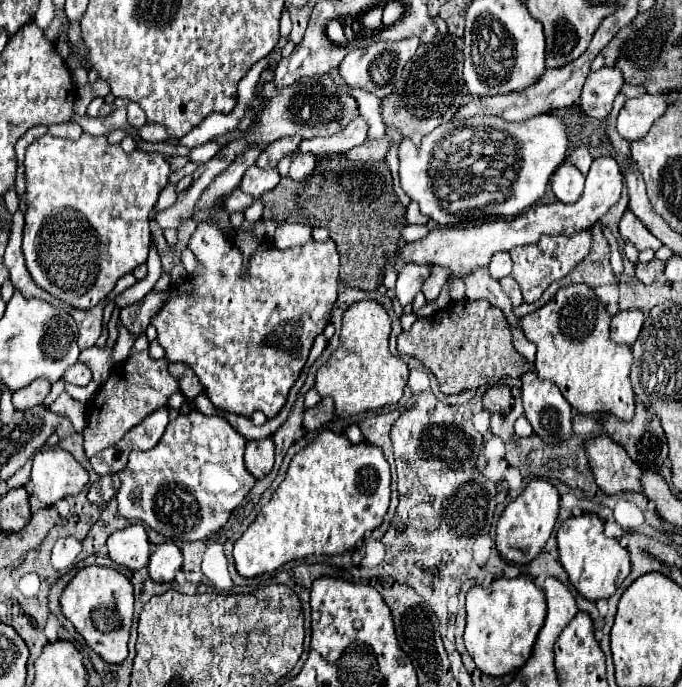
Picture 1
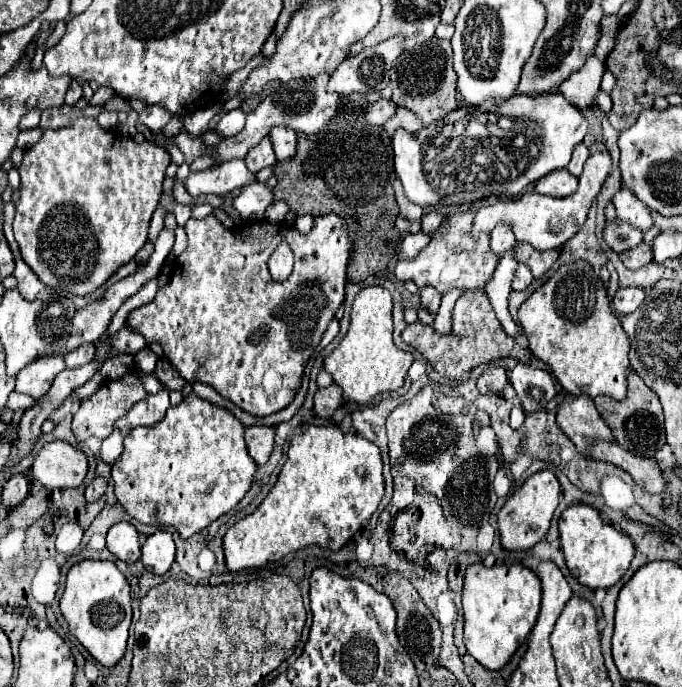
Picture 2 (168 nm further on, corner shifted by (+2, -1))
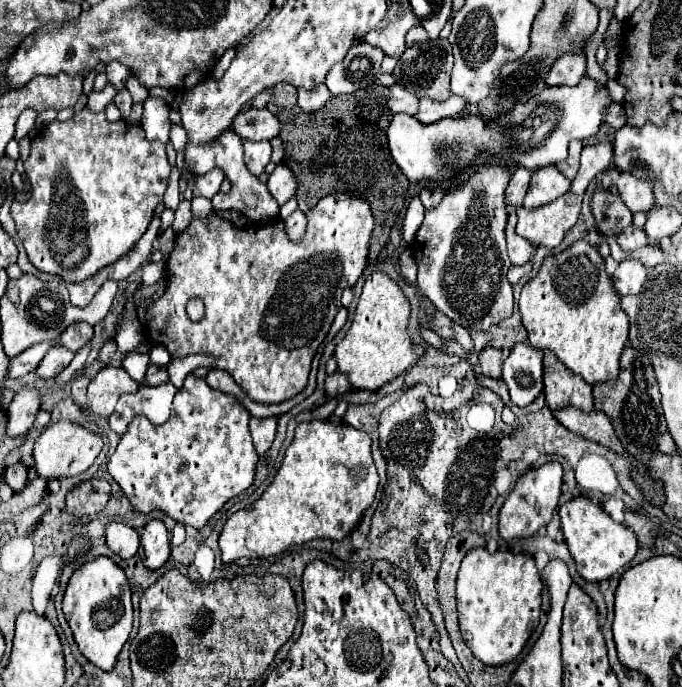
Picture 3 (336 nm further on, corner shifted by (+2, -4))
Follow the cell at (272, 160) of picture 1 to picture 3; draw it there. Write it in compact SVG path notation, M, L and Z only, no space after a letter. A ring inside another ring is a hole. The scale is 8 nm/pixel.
M244 140L244 162L254 176L260 176L264 172L266 164L270 162L270 154L272 148L268 140L260 140L260 142Z

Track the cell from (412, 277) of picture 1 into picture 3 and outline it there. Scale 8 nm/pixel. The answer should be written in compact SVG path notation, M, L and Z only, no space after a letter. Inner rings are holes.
M484 162L484 166L476 166L472 178L468 178L460 188L450 190L434 210L426 212L412 244L412 252L418 264L418 290L422 296L430 298L430 302L440 312L452 318L452 322L468 330L488 332L492 326L512 316L512 286L506 280L510 262L504 238L508 220L504 214L504 190L508 186L508 178L510 172L500 162Z

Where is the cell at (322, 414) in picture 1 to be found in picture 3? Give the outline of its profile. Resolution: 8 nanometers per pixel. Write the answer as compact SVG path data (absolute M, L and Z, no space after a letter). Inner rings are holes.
M334 372L332 376L326 376L326 398L328 400L340 398L342 394L348 392L348 388L350 384L348 384L348 378L344 378L344 374Z

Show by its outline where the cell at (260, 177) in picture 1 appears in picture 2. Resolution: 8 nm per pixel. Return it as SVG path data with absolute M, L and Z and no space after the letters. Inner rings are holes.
M232 159L222 163L220 167L212 167L206 171L192 171L186 179L186 189L192 197L198 195L218 195L224 197L232 193L236 187L248 185L256 181L256 175L246 169L242 159Z

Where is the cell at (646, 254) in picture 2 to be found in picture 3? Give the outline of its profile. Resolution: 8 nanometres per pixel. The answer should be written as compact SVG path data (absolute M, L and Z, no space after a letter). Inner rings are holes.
M628 226L628 228L624 228L624 230L618 234L618 244L620 244L620 248L622 248L624 252L634 252L634 250L646 246L646 244L648 244L648 238L646 238L644 230L634 228L634 226Z

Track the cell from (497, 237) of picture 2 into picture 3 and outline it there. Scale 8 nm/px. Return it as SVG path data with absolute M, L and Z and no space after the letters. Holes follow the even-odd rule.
M518 170L512 174L510 178L510 184L506 188L506 212L516 212L522 202L524 202L524 196L526 196L526 190L528 190L528 182L530 182L530 176L532 172L530 170Z

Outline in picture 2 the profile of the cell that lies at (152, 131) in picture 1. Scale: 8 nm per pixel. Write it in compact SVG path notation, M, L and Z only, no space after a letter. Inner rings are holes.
M114 95L114 97L104 105L104 109L106 109L106 111L126 111L126 113L130 113L128 101L126 101L124 97L120 97L120 95Z

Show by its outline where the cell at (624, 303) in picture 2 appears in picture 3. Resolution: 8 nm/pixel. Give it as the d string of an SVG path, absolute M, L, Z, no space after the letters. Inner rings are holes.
M624 260L620 262L612 282L614 282L618 296L640 294L646 282L646 268L636 260Z

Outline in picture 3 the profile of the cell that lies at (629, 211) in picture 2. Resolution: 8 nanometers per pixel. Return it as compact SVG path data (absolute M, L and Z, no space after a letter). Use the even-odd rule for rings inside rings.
M614 172L614 184L618 188L622 202L628 206L632 214L648 214L654 208L652 182L640 182L638 178L632 178L632 174L628 172Z

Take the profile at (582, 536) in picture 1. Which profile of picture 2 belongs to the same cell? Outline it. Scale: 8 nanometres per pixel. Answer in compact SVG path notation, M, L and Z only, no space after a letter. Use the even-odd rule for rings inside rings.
M570 505L562 511L560 521L560 543L566 555L568 569L572 575L590 589L608 589L612 587L630 567L634 559L634 543L628 535L614 529L610 523L604 523L600 513L590 505Z

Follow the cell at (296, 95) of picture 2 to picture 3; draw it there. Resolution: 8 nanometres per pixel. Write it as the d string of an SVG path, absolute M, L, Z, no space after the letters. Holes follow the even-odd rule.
M326 84L316 86L312 90L298 90L298 106L300 110L304 110L306 114L316 112L320 108L324 108L324 104L330 100L330 90L326 88Z

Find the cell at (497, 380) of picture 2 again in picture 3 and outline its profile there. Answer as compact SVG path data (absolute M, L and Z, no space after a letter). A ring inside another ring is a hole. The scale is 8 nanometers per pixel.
M484 348L478 354L478 362L480 362L480 374L482 376L488 376L488 378L500 378L502 376L502 362L504 362L502 350Z

